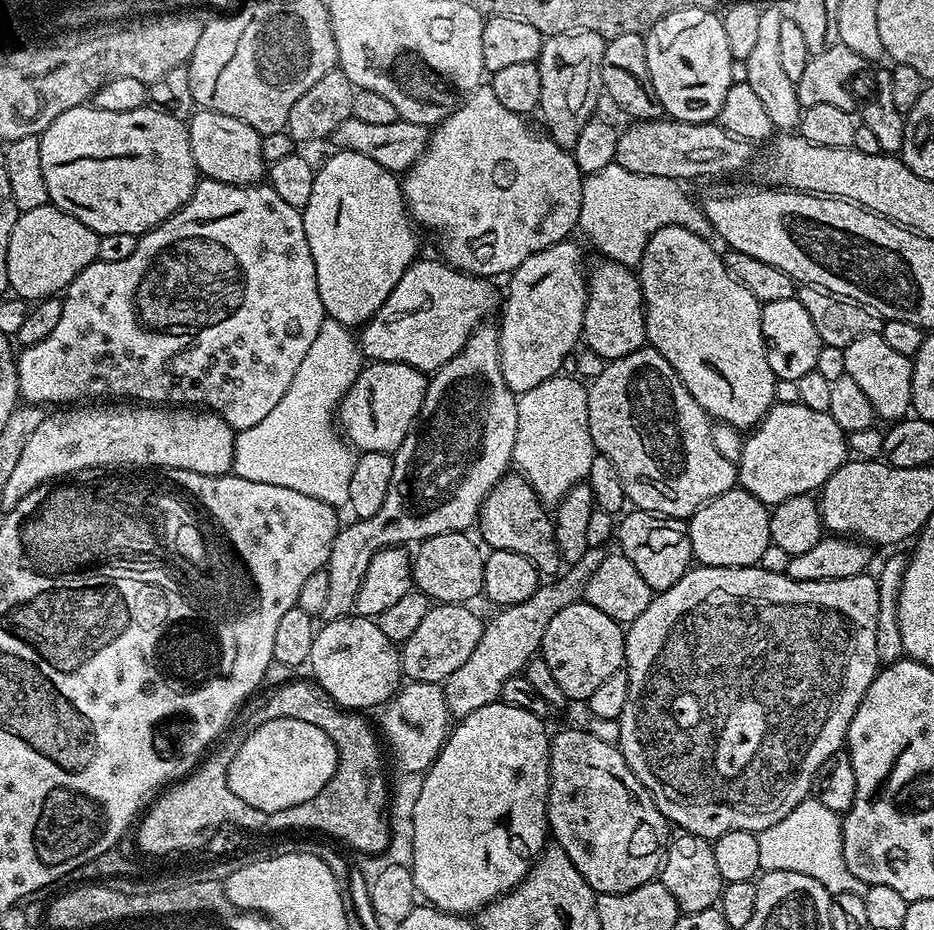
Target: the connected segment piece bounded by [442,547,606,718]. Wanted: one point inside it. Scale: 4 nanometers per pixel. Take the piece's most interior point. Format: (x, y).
(510, 641)

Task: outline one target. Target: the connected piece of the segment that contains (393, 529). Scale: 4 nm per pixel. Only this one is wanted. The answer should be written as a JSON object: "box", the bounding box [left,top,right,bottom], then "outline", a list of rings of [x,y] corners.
{"box":[319,326,518,622],"outline":[[[481,326],[468,339],[466,346],[462,346],[462,350],[454,358],[450,358],[450,362],[446,362],[434,373],[429,379],[428,389],[426,390],[426,398],[422,402],[422,410],[418,414],[412,429],[406,434],[406,438],[402,442],[402,446],[398,446],[392,461],[394,462],[394,474],[390,474],[390,490],[386,494],[386,502],[382,502],[382,510],[378,510],[378,514],[374,514],[374,518],[366,518],[365,520],[353,519],[352,524],[345,523],[340,531],[336,533],[334,542],[330,546],[330,558],[326,565],[326,571],[330,578],[330,583],[326,586],[326,602],[322,606],[319,619],[327,622],[337,620],[343,616],[353,615],[354,609],[357,607],[360,598],[360,587],[366,578],[366,570],[370,566],[370,562],[374,558],[374,554],[378,554],[384,548],[394,548],[397,546],[408,546],[408,543],[419,542],[430,538],[434,534],[446,534],[447,532],[468,532],[469,529],[477,523],[480,515],[480,508],[484,504],[484,499],[490,494],[490,490],[494,490],[496,483],[502,479],[509,471],[512,464],[512,455],[514,454],[514,438],[518,434],[518,399],[517,393],[509,390],[506,386],[506,380],[502,378],[502,366],[500,365],[500,333],[495,327]]]}

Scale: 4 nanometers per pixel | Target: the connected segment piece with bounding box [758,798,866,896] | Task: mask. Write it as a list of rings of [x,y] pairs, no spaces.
[[[809,798],[794,806],[782,822],[774,822],[766,830],[758,834],[758,862],[764,872],[774,870],[790,870],[798,874],[806,874],[814,878],[814,882],[822,882],[826,890],[833,894],[864,895],[866,885],[846,866],[846,858],[842,854],[842,830],[844,829],[841,817],[834,810],[822,806],[814,798]]]

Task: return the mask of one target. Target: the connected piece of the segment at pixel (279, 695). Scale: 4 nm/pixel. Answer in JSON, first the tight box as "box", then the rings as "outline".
{"box":[205,680,390,854],"outline":[[[296,680],[274,689],[266,702],[245,701],[238,712],[239,724],[233,723],[214,743],[205,755],[209,760],[224,760],[224,770],[228,773],[241,744],[258,726],[277,718],[295,718],[318,727],[335,744],[340,760],[348,760],[348,820],[336,820],[336,832],[329,839],[346,842],[350,847],[364,853],[376,854],[384,851],[390,842],[390,828],[386,818],[388,804],[388,782],[384,774],[384,762],[380,754],[382,744],[377,731],[357,711],[341,708],[336,700],[326,694],[323,687],[314,680]]]}

